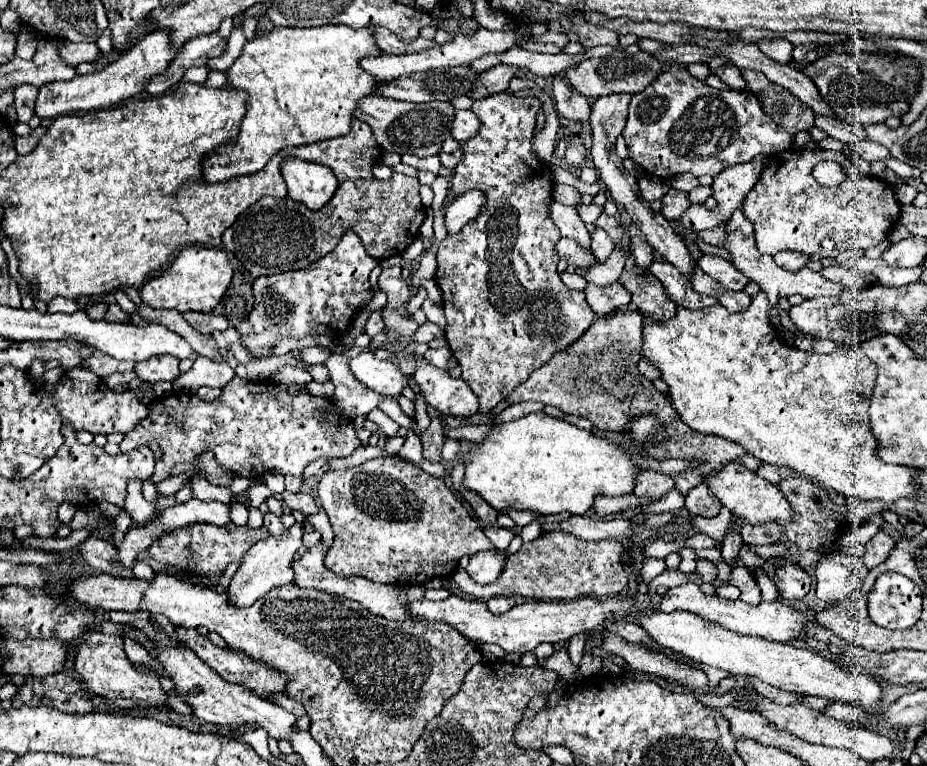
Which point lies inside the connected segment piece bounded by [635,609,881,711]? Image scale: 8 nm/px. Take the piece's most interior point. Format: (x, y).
(790, 668)

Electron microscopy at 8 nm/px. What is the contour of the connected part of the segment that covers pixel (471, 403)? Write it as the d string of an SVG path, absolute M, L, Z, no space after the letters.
M423 359L419 361L413 379L421 387L427 403L443 415L469 417L479 411L479 401L463 379L453 379L447 371L437 369Z

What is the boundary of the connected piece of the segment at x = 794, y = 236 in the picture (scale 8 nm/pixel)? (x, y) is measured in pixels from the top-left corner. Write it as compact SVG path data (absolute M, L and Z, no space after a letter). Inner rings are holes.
M787 149L787 153L775 153L775 157L769 157L765 169L759 175L759 181L743 201L743 215L755 227L755 241L757 241L759 253L777 255L779 251L799 251L807 255L817 253L821 257L837 257L837 253L847 249L869 249L879 245L887 237L887 231L893 227L899 215L899 205L893 197L893 187L889 183L885 183L879 177L865 175L855 167L847 165L845 159L843 161L839 159L837 151ZM827 159L839 163L847 175L845 181L837 187L823 187L811 175L813 167L819 161L827 161Z

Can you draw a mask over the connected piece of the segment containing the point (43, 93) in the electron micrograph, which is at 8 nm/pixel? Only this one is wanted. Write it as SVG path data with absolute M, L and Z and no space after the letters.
M155 31L149 33L143 41L137 41L131 49L121 53L117 61L97 69L91 75L79 75L69 81L53 81L43 87L39 87L37 97L37 117L49 117L55 119L59 115L67 115L73 111L91 111L91 109L103 109L111 107L123 99L131 99L137 93L145 89L145 85L151 81L153 75L159 75L167 69L167 65L177 55L177 49L169 41L169 31Z

